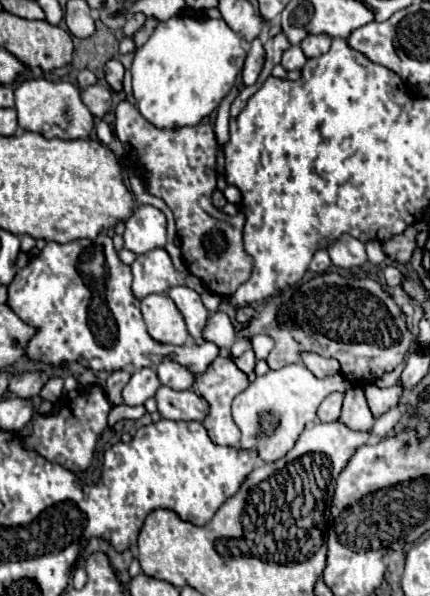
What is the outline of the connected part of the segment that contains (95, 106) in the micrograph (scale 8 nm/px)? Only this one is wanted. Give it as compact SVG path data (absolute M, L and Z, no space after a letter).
M90 85L82 91L82 101L94 117L102 119L112 107L112 91L102 85Z

